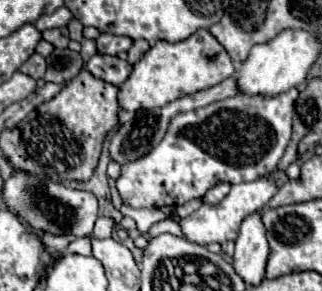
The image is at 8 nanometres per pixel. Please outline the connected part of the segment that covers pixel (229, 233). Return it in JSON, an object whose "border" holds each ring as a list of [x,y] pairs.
{"border":[[[260,178],[260,180],[254,180],[254,182],[236,184],[236,186],[232,186],[228,196],[220,204],[212,206],[208,202],[204,202],[196,212],[182,218],[180,228],[182,228],[182,232],[186,234],[188,240],[192,240],[196,244],[202,244],[202,246],[210,244],[210,242],[222,244],[222,242],[228,242],[228,240],[236,240],[244,216],[250,216],[252,212],[260,212],[264,206],[268,206],[270,198],[276,192],[278,192],[278,186],[270,178]]]}

